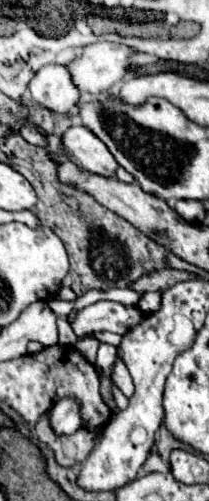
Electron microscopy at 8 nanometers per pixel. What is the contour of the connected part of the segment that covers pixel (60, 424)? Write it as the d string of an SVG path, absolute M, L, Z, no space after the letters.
M61 399L51 409L51 427L57 435L71 435L81 429L81 411L75 399Z

